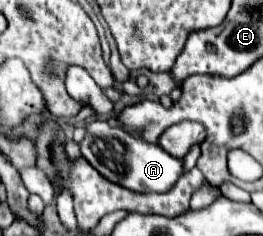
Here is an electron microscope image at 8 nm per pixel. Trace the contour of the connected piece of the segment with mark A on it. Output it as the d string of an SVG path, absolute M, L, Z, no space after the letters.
M96 120L86 126L88 134L80 142L82 156L110 182L116 182L134 192L168 192L184 174L184 160L172 158L160 144L150 144L140 136L110 126L106 120Z

